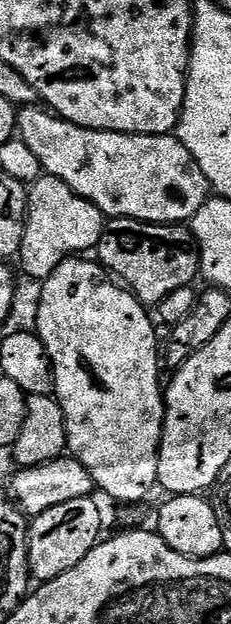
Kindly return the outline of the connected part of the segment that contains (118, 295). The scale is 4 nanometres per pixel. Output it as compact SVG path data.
M69 258L63 260L39 285L40 305L36 308L36 325L34 331L46 346L46 354L52 363L52 386L56 401L62 406L62 414L66 422L68 435L67 451L75 456L94 478L97 489L105 492L112 500L120 504L136 504L148 496L148 491L158 484L158 458L160 457L160 439L164 429L164 392L162 380L160 384L160 364L162 368L162 344L156 341L156 328L148 317L149 309L141 304L137 296L132 295L127 288L121 286L106 271L103 264L92 258Z

